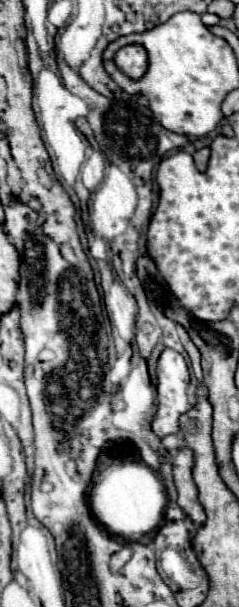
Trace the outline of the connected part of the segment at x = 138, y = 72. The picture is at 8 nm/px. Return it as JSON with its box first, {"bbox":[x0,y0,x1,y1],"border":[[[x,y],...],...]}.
{"bbox":[114,44,148,80],"border":[[[128,44],[116,52],[114,62],[122,74],[132,80],[140,80],[148,70],[148,52],[140,44]]]}

